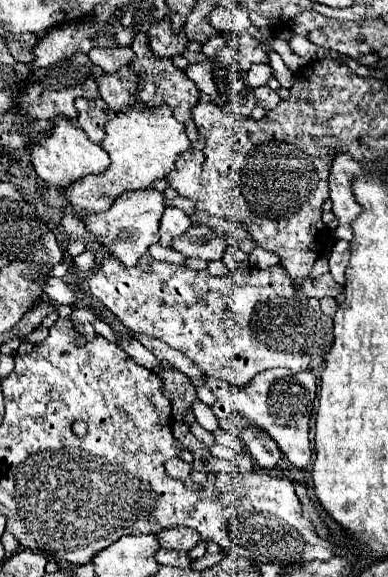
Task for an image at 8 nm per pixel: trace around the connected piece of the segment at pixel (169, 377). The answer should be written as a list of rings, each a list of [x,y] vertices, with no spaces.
[[[157,367],[155,373],[163,381],[163,395],[167,395],[171,399],[173,419],[183,421],[185,411],[191,409],[191,403],[197,399],[191,379],[183,373],[179,373],[177,369],[169,369],[169,367]]]

